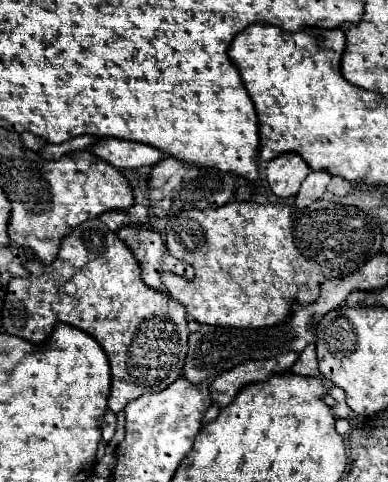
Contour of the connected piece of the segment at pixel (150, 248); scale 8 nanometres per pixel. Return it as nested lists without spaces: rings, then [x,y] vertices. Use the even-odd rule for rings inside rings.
[[[123,227],[123,229],[119,229],[117,237],[121,241],[125,241],[125,245],[137,257],[137,263],[141,267],[141,279],[147,287],[165,293],[165,287],[161,283],[161,273],[165,273],[165,271],[171,271],[189,281],[195,277],[193,267],[185,265],[183,261],[177,261],[167,251],[161,235],[155,229]]]

